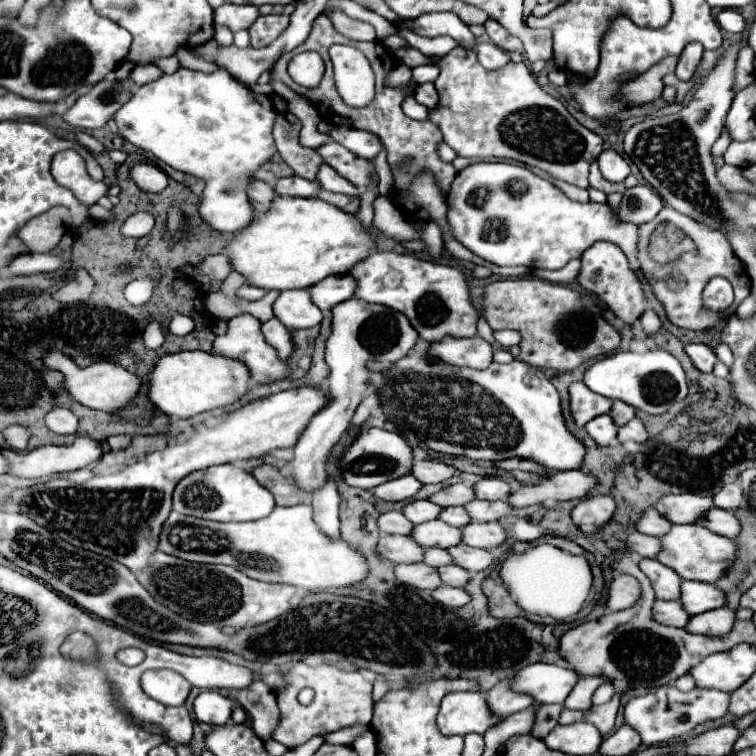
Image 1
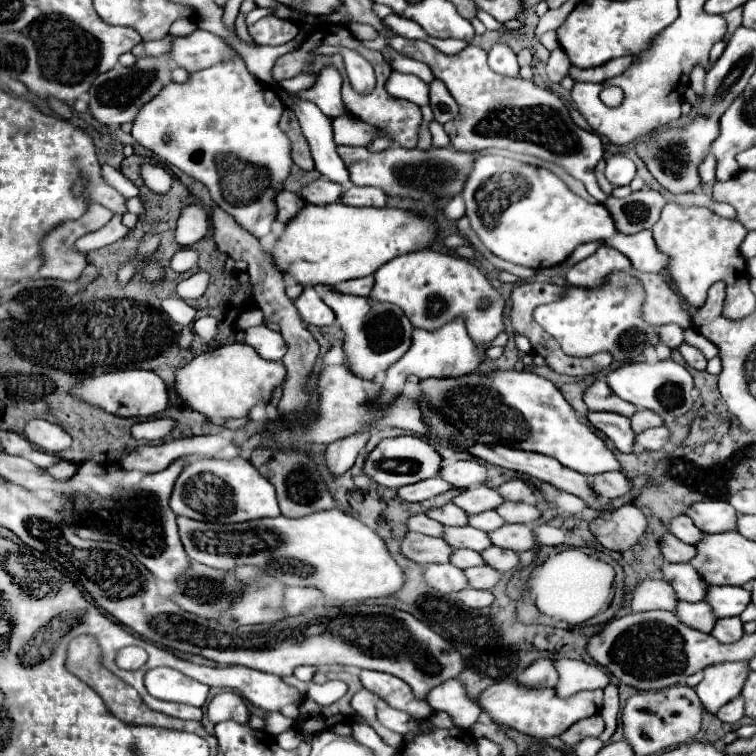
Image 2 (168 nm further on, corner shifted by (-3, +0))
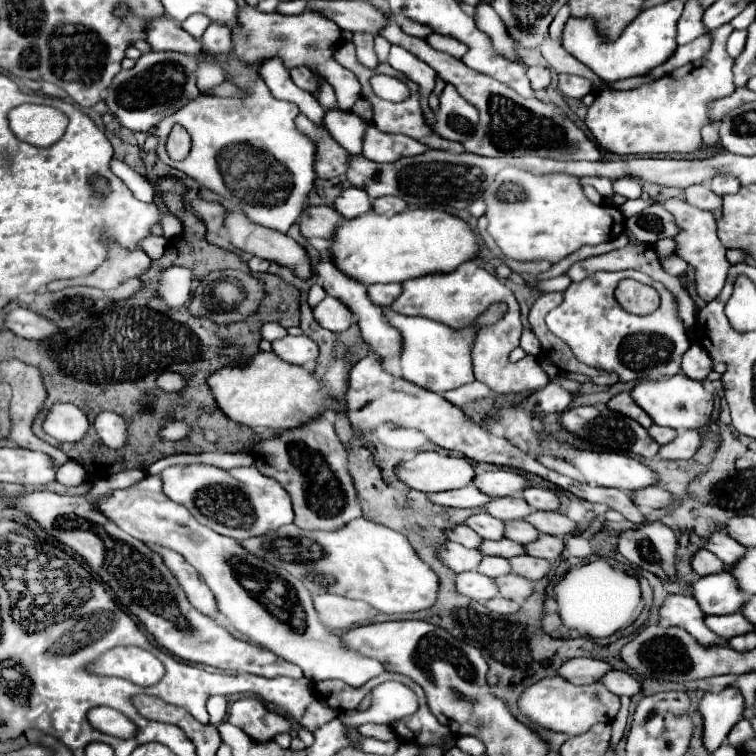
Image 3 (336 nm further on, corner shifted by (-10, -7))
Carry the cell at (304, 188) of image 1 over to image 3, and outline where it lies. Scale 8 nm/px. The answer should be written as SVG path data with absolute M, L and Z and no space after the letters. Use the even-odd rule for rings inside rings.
M350 187L336 199L334 209L340 211L344 219L354 219L354 217L360 217L360 215L372 211L372 201L366 195L366 191L358 189L358 187Z

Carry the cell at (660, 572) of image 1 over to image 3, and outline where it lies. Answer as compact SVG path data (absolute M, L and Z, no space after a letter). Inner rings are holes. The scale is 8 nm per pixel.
M728 571L700 577L692 583L692 589L694 599L700 603L702 611L706 611L706 615L740 613L748 599L748 595L744 595L744 591Z

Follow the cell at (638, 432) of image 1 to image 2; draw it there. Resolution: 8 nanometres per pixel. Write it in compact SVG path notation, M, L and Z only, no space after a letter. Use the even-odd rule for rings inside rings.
M659 426L659 428L649 428L647 432L641 432L637 434L635 438L635 452L643 452L643 450L659 450L663 448L669 440L667 438L667 428L665 426Z

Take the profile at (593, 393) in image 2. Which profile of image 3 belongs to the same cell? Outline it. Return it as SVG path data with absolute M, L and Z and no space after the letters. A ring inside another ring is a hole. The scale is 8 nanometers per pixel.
M620 393L620 395L612 397L612 399L608 401L608 407L614 409L614 411L618 411L618 413L622 411L622 415L628 415L628 417L636 419L636 421L638 421L642 427L646 427L646 429L654 425L654 421L650 419L650 415L646 415L646 411L642 411L642 407L638 407L628 393Z

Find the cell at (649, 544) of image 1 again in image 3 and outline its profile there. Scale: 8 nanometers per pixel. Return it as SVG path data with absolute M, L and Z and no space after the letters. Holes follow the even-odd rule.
M700 549L700 551L694 555L692 567L694 567L694 571L696 571L700 577L702 577L702 575L714 575L714 573L726 569L726 565L724 565L714 553L710 553L710 551L706 551L706 549Z

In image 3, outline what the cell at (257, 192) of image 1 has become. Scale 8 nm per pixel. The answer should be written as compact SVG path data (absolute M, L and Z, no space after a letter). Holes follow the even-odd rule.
M324 205L306 207L306 215L300 217L300 229L306 239L324 237L332 241L340 223L342 223L342 215L334 207L324 207Z

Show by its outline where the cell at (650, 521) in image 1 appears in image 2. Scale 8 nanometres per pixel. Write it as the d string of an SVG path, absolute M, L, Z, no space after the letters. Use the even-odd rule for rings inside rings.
M675 516L675 520L671 520L671 524L667 524L667 532L687 544L695 544L703 534L687 516Z

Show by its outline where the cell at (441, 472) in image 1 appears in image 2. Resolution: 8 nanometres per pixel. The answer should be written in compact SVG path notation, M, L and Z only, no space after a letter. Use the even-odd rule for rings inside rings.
M469 460L469 462L443 462L439 476L447 480L455 488L469 488L475 484L483 484L487 480L487 470L483 464Z

